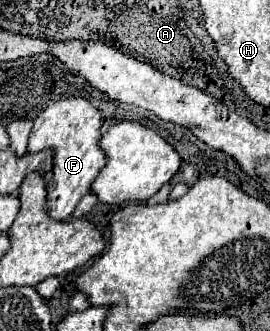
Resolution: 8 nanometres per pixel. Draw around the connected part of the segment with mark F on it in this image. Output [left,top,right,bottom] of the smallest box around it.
[27,97,105,221]

